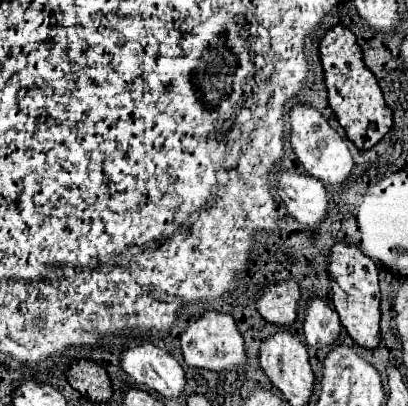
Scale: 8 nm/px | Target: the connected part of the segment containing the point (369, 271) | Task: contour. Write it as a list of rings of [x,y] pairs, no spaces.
[[[336,243],[328,253],[326,265],[330,287],[332,287],[332,303],[336,313],[340,315],[342,327],[348,335],[362,347],[374,349],[380,343],[380,287],[378,287],[378,269],[372,259],[368,259],[356,245]]]

